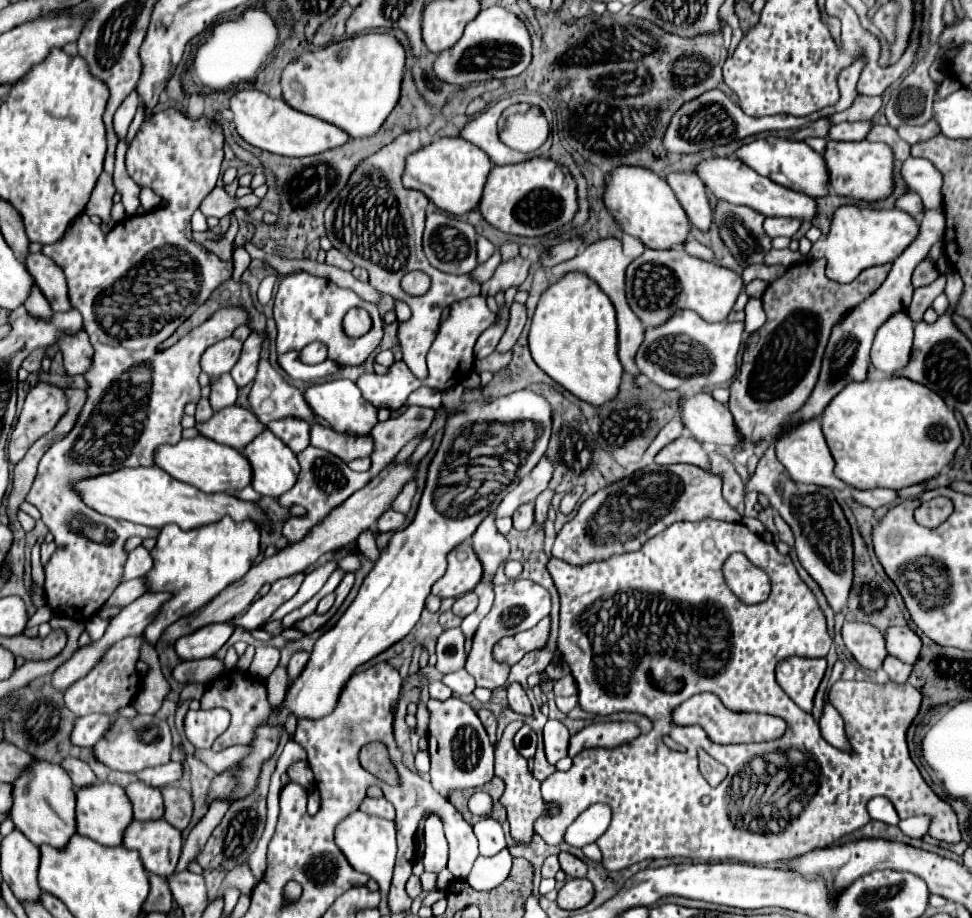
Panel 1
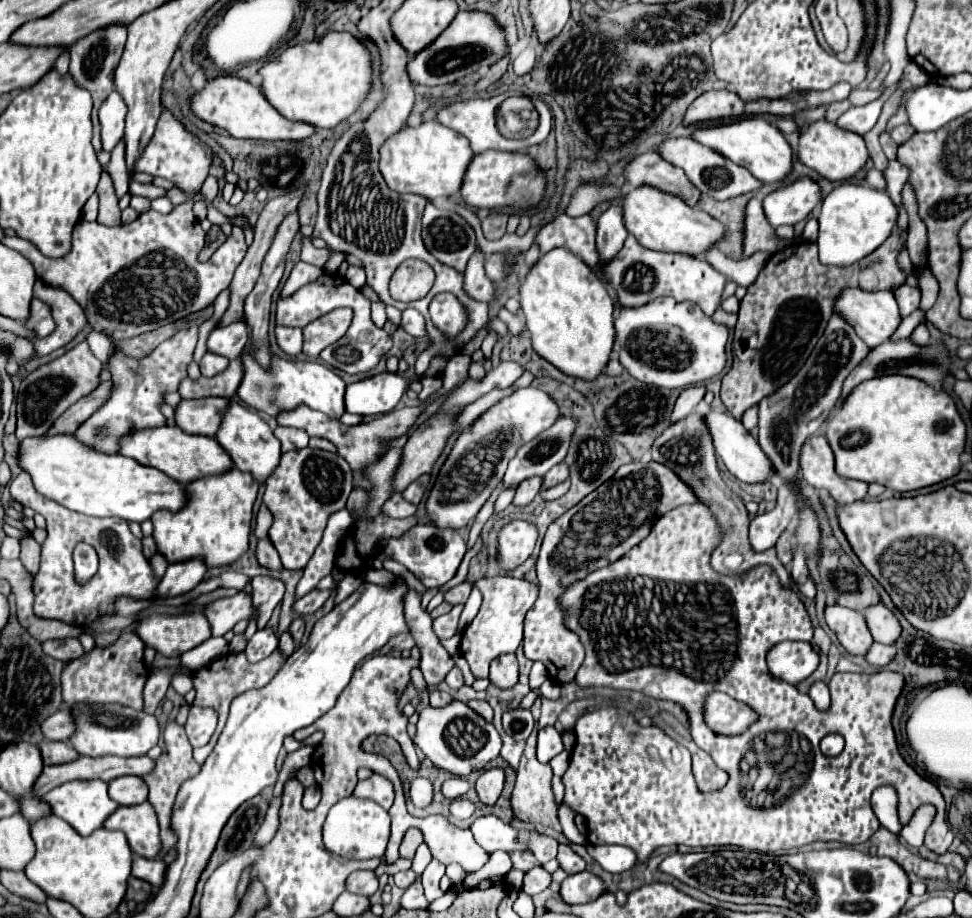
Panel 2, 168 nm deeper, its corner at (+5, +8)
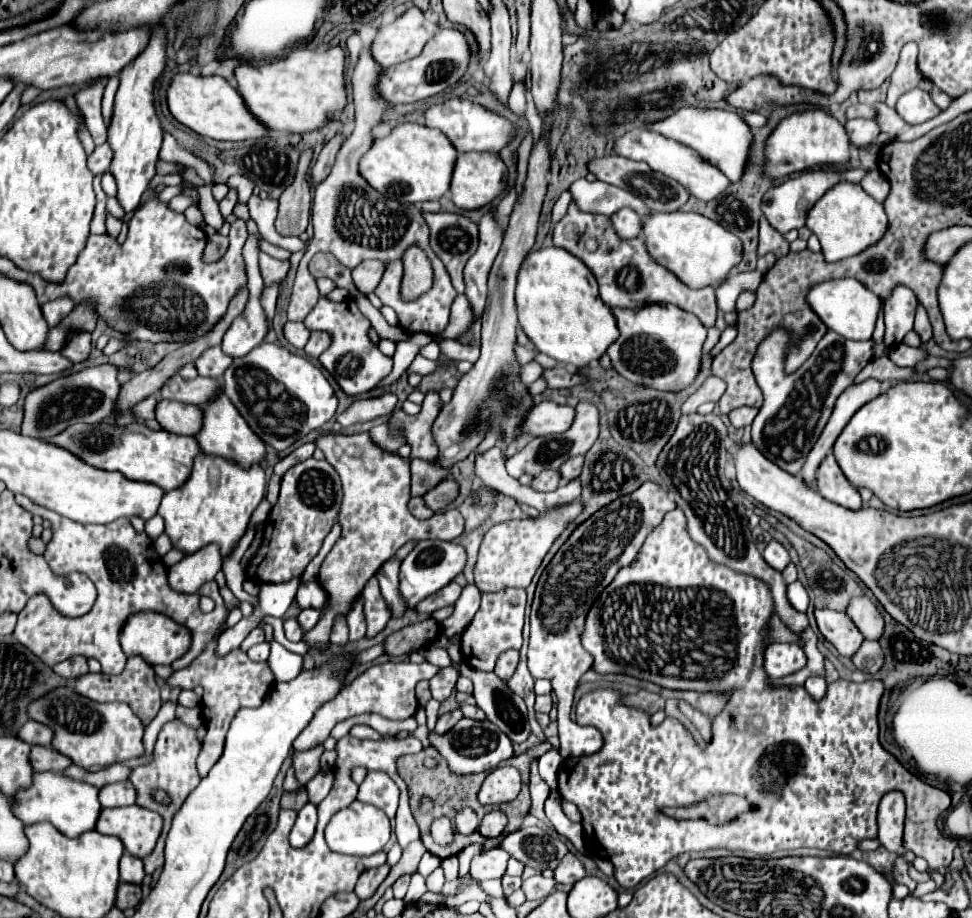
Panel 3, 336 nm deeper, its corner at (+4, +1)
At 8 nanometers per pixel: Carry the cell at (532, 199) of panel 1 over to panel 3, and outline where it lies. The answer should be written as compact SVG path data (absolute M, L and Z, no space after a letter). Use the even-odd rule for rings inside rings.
M462 153L456 157L454 171L452 171L452 181L450 181L450 193L452 193L452 203L460 209L480 209L488 205L498 193L506 189L502 177L506 175L506 165L502 159L494 153Z

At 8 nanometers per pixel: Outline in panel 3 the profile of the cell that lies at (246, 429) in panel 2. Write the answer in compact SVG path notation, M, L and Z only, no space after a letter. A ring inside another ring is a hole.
M218 391L216 397L202 403L200 409L202 409L202 429L200 429L200 433L194 435L194 439L198 441L198 445L204 453L224 457L242 467L252 467L254 463L260 463L264 459L266 445L260 441L260 437L256 437L252 433L252 429L248 429L248 423L240 417L240 413L228 401L224 391Z

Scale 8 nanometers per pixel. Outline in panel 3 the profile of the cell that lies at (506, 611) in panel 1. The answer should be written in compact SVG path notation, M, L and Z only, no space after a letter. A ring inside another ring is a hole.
M502 589L496 593L482 595L482 605L472 619L472 623L462 633L462 657L474 669L492 671L498 655L506 649L522 647L522 625L524 625L524 609L526 609L526 591L524 589Z

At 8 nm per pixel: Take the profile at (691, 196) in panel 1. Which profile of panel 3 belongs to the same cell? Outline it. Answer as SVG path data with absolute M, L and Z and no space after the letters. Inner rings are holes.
M604 155L598 159L590 159L588 161L588 171L592 175L596 175L598 181L604 181L608 185L616 185L620 189L626 189L630 193L634 193L636 197L640 197L652 211L660 211L660 213L670 213L680 209L686 201L688 201L688 191L672 181L670 177L664 177L662 173L652 173L652 169L648 169L648 165L640 163L640 161L628 161L624 157L616 157L616 155Z

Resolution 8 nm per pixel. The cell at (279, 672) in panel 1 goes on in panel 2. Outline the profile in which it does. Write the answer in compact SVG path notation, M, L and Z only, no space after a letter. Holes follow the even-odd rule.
M285 632L285 634L279 638L279 652L281 652L281 656L283 656L283 658L287 658L293 650L295 650L295 642L293 642L291 634L289 634L289 632Z

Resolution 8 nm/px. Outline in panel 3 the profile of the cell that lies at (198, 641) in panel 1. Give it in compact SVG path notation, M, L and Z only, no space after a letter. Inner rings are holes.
M140 611L132 613L122 629L120 629L120 645L126 657L140 655L148 665L170 665L178 657L182 657L188 651L190 645L190 633L180 623L172 621L168 615L158 611Z

